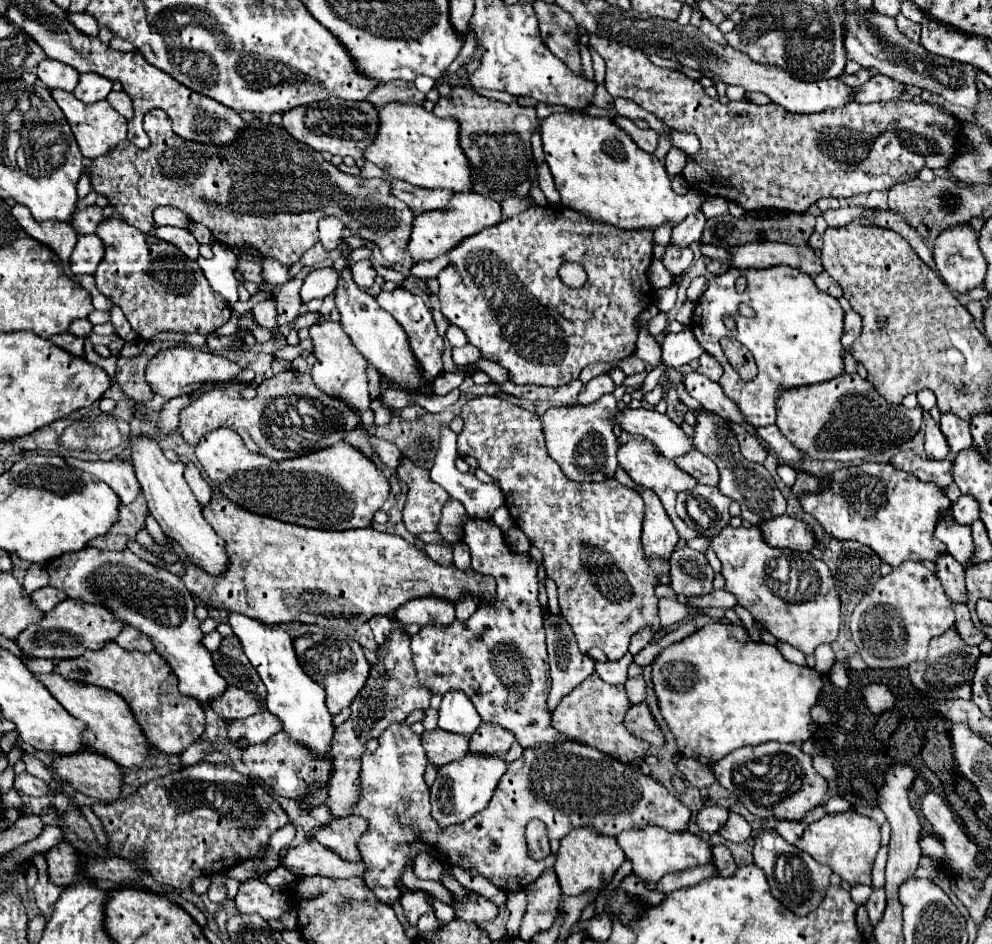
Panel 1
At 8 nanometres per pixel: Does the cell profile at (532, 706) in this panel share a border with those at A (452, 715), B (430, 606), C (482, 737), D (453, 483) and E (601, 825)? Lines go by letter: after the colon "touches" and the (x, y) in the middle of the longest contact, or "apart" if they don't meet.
A: touches (467, 699)
B: touches (439, 624)
C: touches (501, 727)
D: touches (480, 519)
E: touches (545, 743)

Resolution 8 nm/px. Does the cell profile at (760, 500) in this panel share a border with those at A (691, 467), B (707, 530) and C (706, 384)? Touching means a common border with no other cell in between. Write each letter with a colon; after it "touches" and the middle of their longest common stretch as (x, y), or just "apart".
A: touches (712, 462)
B: touches (724, 493)
C: touches (717, 414)

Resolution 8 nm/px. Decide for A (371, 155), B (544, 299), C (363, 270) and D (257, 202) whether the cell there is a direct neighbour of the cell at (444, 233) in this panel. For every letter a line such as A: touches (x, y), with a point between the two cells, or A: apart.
A: touches (462, 192)
B: touches (474, 233)
C: apart
D: touches (410, 235)

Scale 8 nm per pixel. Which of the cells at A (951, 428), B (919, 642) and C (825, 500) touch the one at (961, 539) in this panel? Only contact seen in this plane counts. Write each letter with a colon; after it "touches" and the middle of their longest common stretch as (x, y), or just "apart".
A: apart
B: apart
C: touches (938, 538)

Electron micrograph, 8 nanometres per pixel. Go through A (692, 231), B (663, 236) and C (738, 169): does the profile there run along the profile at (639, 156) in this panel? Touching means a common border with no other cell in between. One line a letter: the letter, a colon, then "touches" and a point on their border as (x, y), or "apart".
A: touches (686, 216)
B: touches (664, 222)
C: touches (697, 191)

